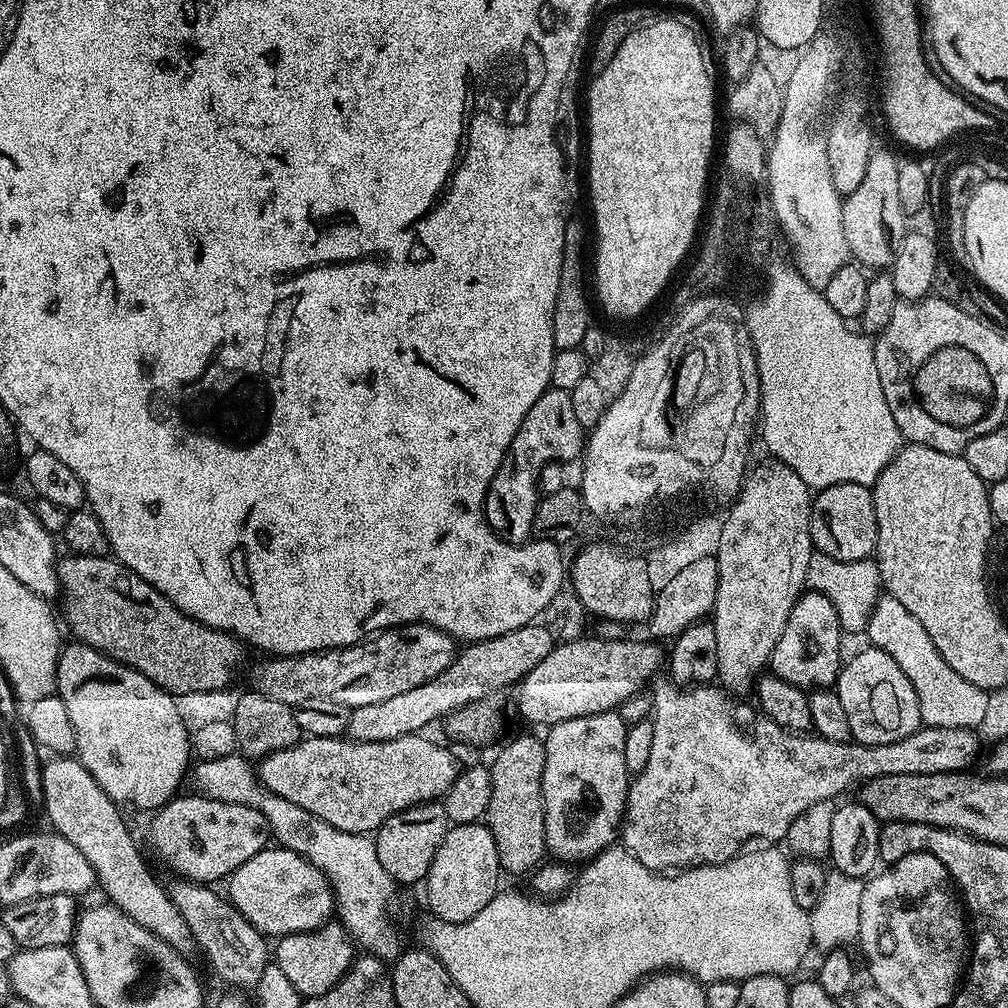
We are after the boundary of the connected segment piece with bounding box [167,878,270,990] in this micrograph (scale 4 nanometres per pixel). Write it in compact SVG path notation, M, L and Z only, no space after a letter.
M183 878L173 879L173 884L167 885L168 897L178 906L182 918L192 931L197 949L208 955L212 968L228 983L232 990L252 990L262 978L262 970L270 962L270 944L263 932L248 921L232 901L215 892L215 887L207 884L197 884L194 880Z

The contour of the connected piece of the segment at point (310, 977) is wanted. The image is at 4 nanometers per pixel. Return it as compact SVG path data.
M329 922L313 932L279 937L274 944L274 963L280 967L282 974L286 974L286 979L293 984L294 990L300 992L301 997L321 996L348 973L354 959L352 948L354 941L348 929L339 922Z

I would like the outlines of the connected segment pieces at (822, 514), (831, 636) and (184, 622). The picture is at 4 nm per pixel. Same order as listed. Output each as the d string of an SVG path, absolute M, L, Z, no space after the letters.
M835 484L821 488L812 502L812 543L816 552L842 562L869 559L876 550L876 515L867 484Z
M805 591L796 599L794 610L790 610L790 618L786 622L786 630L782 630L778 646L774 646L770 661L771 675L805 690L831 689L842 667L840 636L840 619L830 598L820 592Z
M68 554L57 563L56 578L59 587L62 589L62 596L68 601L64 604L64 616L68 619L68 624L72 627L72 632L77 641L81 644L88 644L94 650L98 650L102 654L106 654L112 660L117 660L120 664L132 668L138 674L142 674L146 678L150 678L150 682L154 682L164 692L172 693L176 698L187 698L188 695L194 691L214 691L219 688L229 687L233 683L232 675L240 668L240 663L244 660L245 645L237 640L235 636L231 636L229 632L223 632L217 628L206 626L202 622L198 622L194 618L187 616L182 610L178 610L178 606L174 606L168 599L163 596L158 590L154 590L154 586L150 586L150 582L146 582L138 574L134 574L128 569L125 564L120 563L119 560L113 558L111 555L107 556L78 556L75 554Z

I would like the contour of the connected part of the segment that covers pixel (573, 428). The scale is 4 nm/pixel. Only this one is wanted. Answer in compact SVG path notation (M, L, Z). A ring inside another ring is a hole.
M548 387L530 406L514 442L510 442L508 452L502 458L502 466L494 474L484 499L484 516L488 525L503 540L510 544L523 544L533 535L532 523L536 517L536 505L542 499L539 485L540 471L556 461L567 462L581 455L586 443L586 430L574 415L572 393Z

